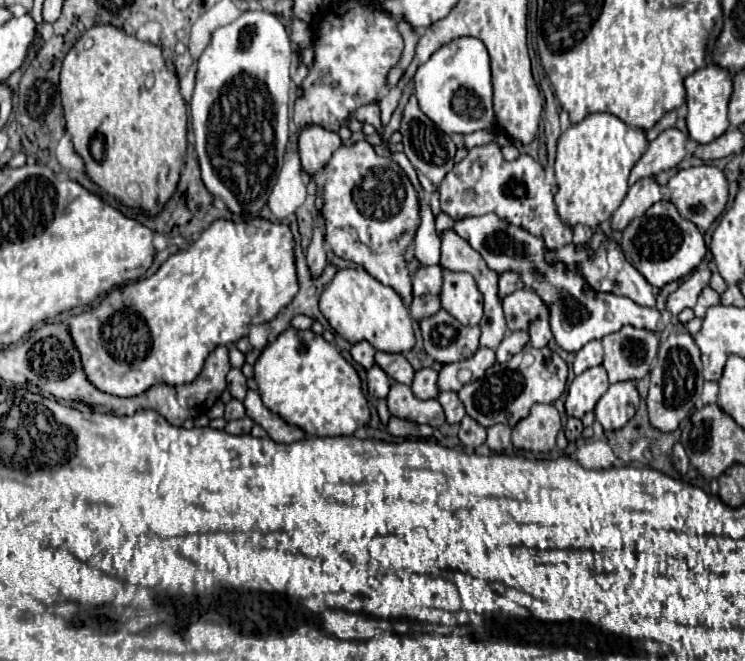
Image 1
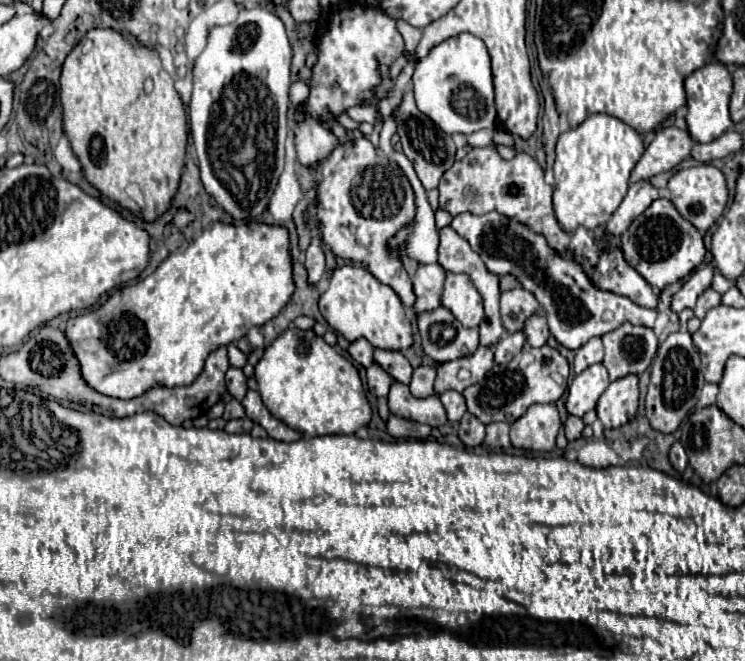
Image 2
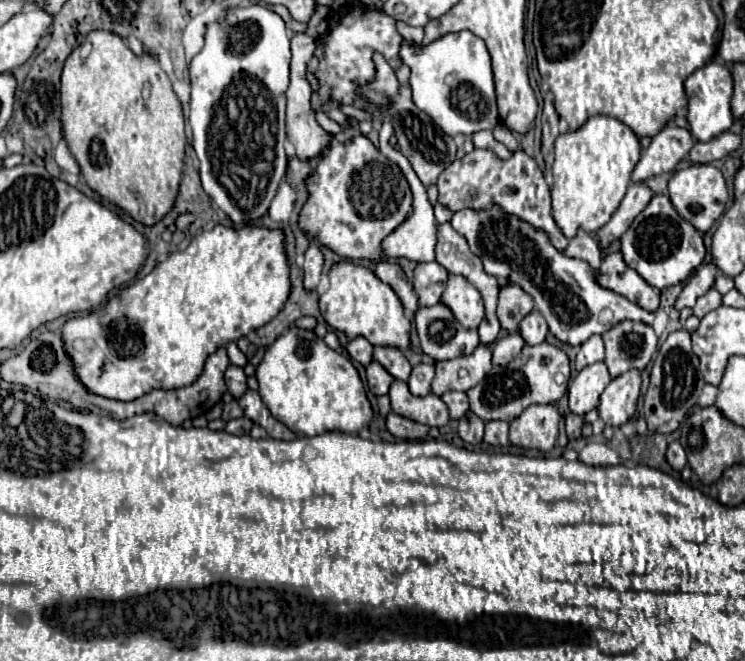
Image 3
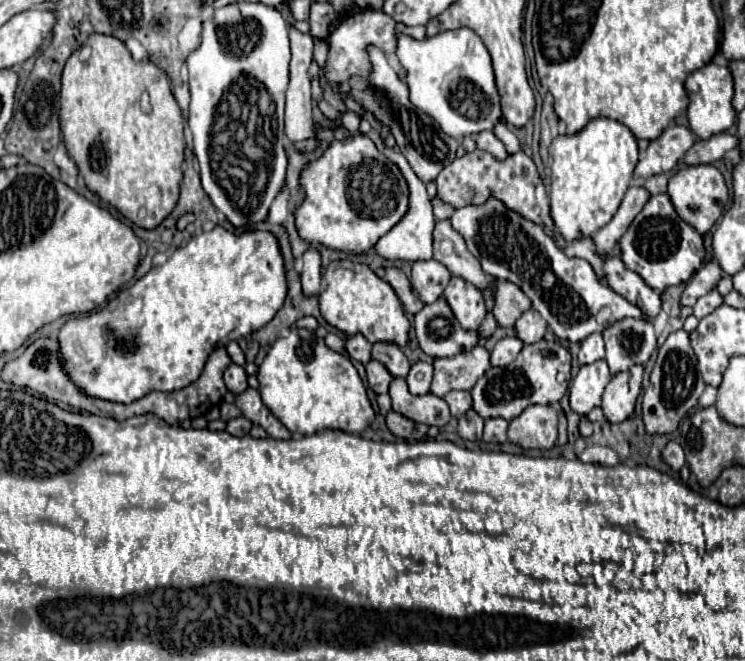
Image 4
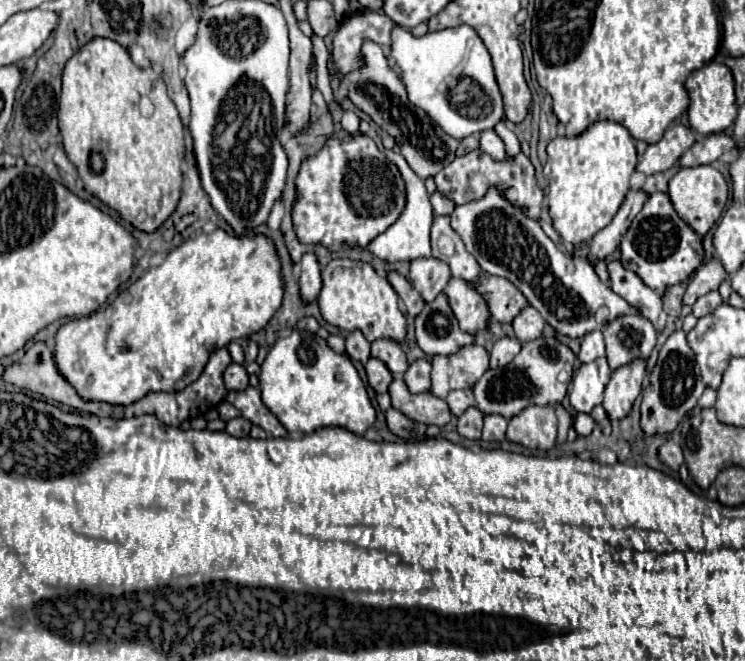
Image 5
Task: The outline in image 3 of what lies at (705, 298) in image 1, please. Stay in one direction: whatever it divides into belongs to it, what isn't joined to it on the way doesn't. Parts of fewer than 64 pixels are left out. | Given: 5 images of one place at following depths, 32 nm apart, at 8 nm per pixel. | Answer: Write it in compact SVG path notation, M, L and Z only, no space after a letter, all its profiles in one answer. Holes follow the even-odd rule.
M712 288L712 290L708 290L704 296L698 298L698 302L696 302L696 306L694 306L694 316L696 316L696 318L704 318L708 312L716 310L720 304L722 304L722 296L718 294L718 290Z

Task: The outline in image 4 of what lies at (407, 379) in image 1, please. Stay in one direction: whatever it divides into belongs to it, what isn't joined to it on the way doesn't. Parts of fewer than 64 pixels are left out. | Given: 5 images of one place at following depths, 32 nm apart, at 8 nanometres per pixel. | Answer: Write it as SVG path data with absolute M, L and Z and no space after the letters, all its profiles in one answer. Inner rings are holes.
M376 342L372 346L372 358L378 360L378 362L382 362L392 376L402 376L404 378L408 374L410 362L408 362L408 358L404 356L404 352L400 350L398 344Z

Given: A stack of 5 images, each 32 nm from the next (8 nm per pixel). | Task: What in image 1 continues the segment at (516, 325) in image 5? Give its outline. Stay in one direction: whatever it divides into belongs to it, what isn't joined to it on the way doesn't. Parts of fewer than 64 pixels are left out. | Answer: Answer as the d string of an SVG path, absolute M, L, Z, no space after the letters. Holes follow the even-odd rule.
M546 318L532 320L528 326L528 334L530 334L530 344L534 348L544 348L552 338L552 332L548 328L548 320Z

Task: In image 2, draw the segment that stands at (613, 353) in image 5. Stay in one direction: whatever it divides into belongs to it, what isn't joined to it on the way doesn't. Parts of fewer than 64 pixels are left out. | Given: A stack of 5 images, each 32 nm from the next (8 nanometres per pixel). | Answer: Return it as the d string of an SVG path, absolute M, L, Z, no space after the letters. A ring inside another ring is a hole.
M624 322L616 330L602 336L606 356L604 366L608 368L610 380L618 380L626 374L642 374L658 348L658 338L652 328Z

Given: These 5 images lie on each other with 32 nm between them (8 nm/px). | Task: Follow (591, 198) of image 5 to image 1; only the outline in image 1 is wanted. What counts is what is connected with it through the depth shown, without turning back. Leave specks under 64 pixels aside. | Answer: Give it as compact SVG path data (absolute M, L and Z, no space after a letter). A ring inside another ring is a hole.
M588 114L582 122L562 132L554 164L558 184L554 204L560 220L570 228L576 224L596 228L608 220L624 200L630 170L646 152L646 146L642 130L624 124L612 114Z

